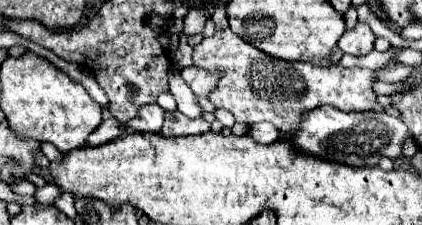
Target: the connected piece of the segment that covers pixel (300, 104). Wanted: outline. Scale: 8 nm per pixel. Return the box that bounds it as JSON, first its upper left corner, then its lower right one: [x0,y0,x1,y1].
[193,28,377,134]

